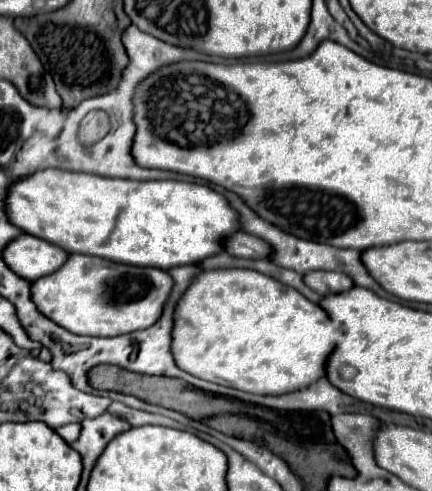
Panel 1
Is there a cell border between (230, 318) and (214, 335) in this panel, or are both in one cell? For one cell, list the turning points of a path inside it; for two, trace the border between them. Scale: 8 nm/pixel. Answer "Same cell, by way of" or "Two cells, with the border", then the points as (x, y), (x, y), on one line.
Same cell, by way of (224, 330)

